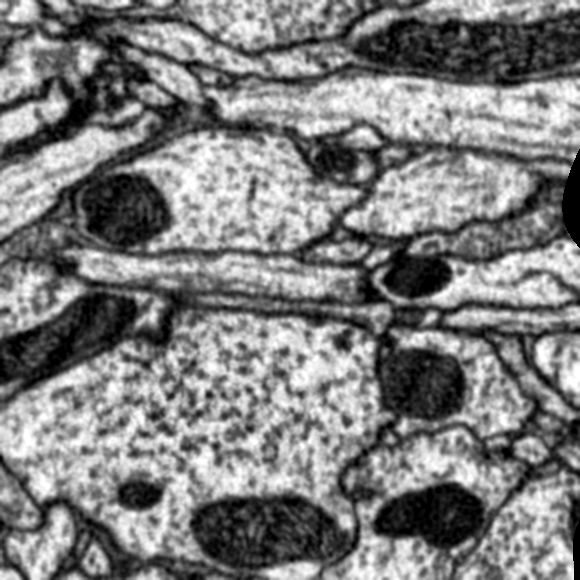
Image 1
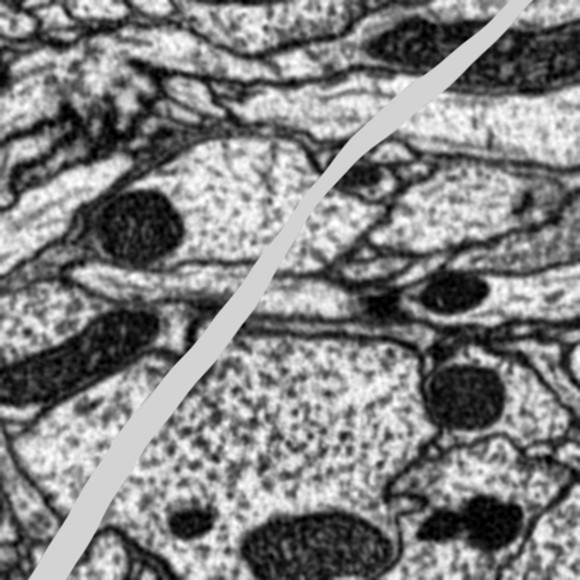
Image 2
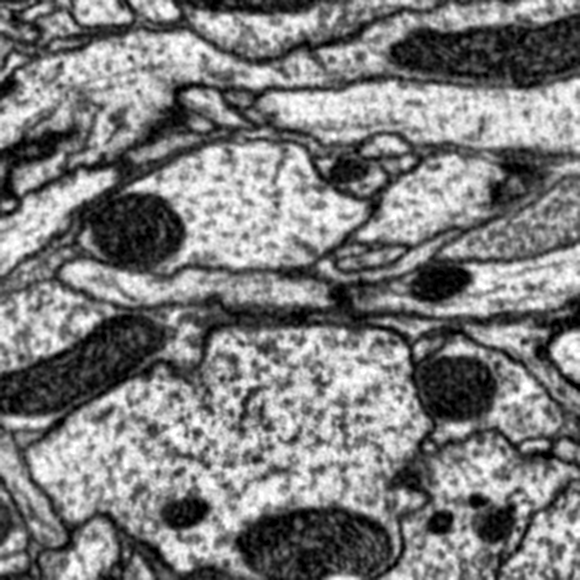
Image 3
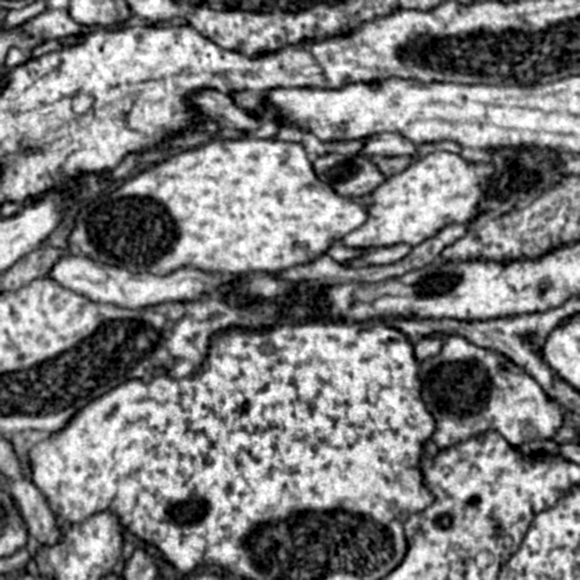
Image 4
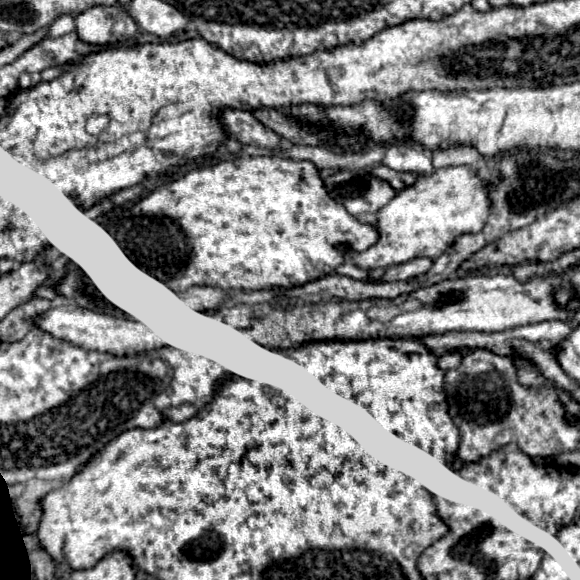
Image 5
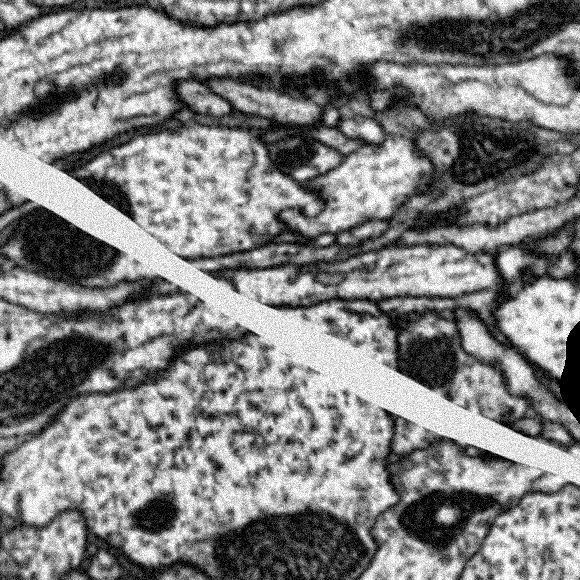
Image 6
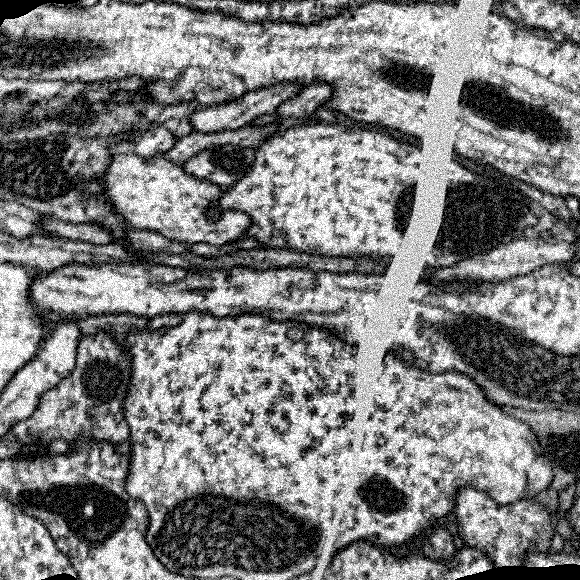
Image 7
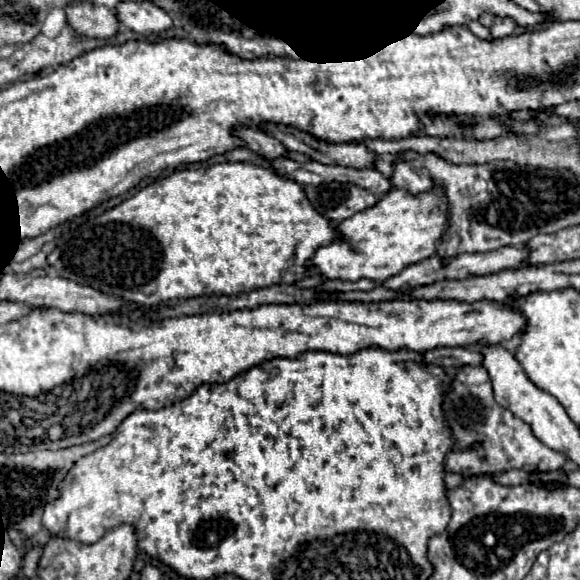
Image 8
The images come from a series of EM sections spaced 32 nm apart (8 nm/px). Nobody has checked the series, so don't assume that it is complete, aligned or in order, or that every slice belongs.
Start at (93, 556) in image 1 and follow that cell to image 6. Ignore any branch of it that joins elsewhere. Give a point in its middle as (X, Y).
(105, 568)

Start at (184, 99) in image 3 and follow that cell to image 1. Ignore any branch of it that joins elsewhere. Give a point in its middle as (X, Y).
(171, 76)

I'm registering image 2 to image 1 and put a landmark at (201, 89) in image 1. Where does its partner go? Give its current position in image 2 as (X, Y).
(210, 99)

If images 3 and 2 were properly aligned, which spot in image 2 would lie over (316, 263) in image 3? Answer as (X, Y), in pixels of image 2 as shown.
(323, 269)

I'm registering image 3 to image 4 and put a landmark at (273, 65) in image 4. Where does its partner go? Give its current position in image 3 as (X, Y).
(273, 65)

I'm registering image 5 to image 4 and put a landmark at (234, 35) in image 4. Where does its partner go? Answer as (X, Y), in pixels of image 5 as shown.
(248, 49)

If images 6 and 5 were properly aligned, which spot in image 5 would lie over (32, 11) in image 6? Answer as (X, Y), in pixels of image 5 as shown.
(82, 48)

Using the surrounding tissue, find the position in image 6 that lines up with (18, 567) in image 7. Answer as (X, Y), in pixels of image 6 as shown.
(522, 564)

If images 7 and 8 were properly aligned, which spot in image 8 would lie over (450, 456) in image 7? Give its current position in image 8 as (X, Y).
(139, 495)

